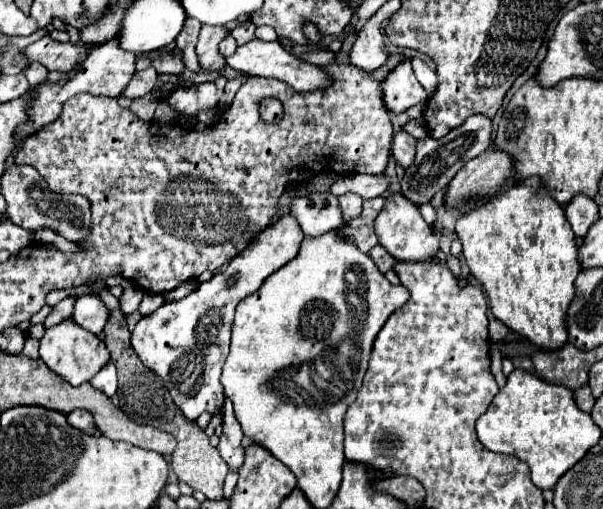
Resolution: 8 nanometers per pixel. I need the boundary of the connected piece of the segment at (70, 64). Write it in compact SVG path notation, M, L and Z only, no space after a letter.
M45 36L37 42L33 42L31 46L27 46L25 54L31 62L41 62L47 70L71 72L87 58L89 52L87 50L79 52L71 42L59 44L59 42L51 40L49 36Z

